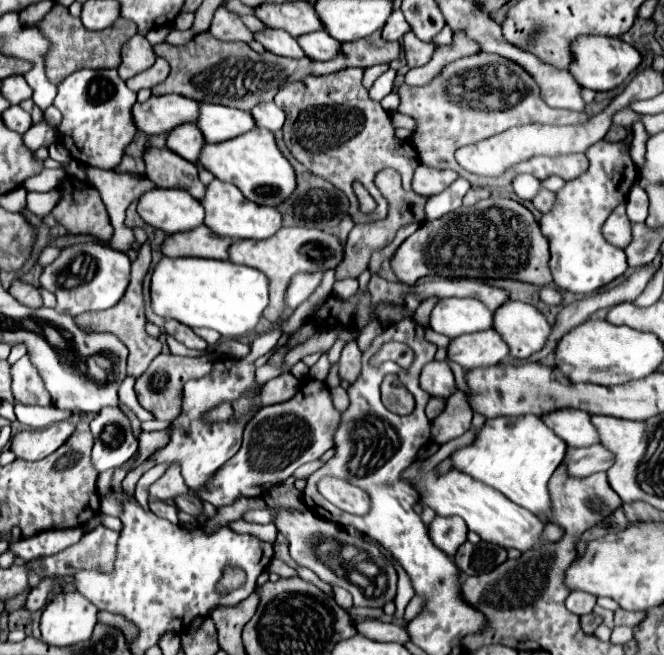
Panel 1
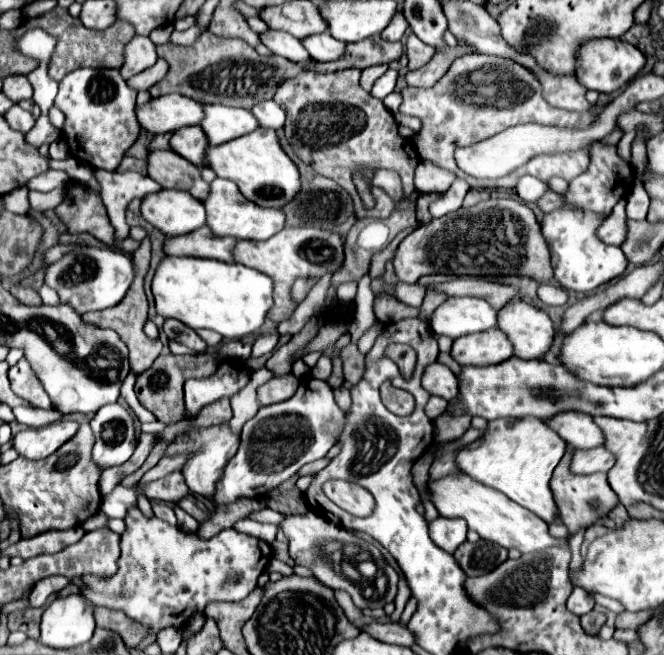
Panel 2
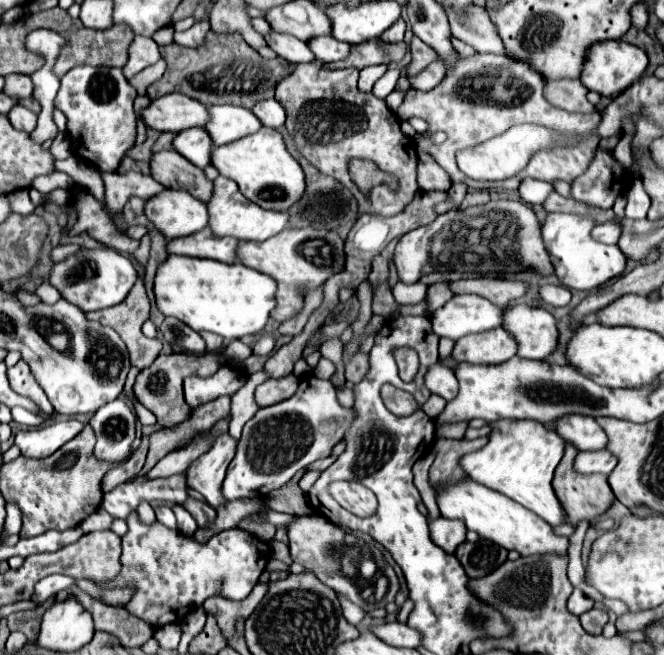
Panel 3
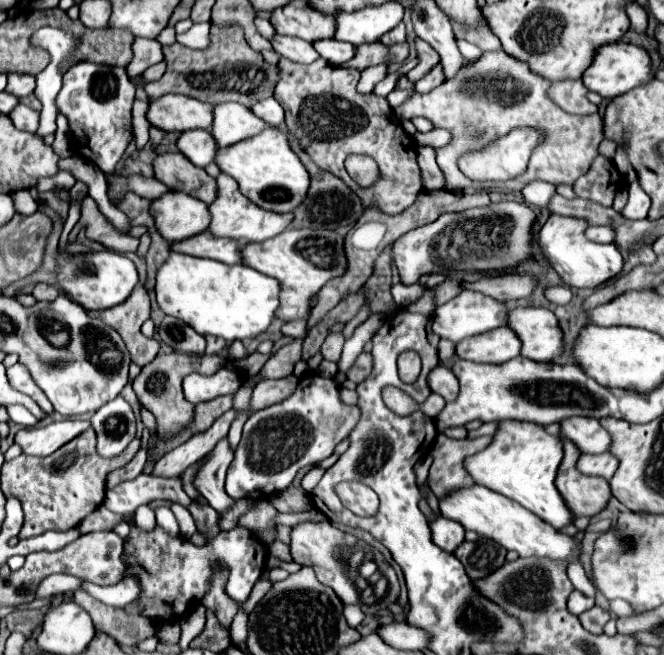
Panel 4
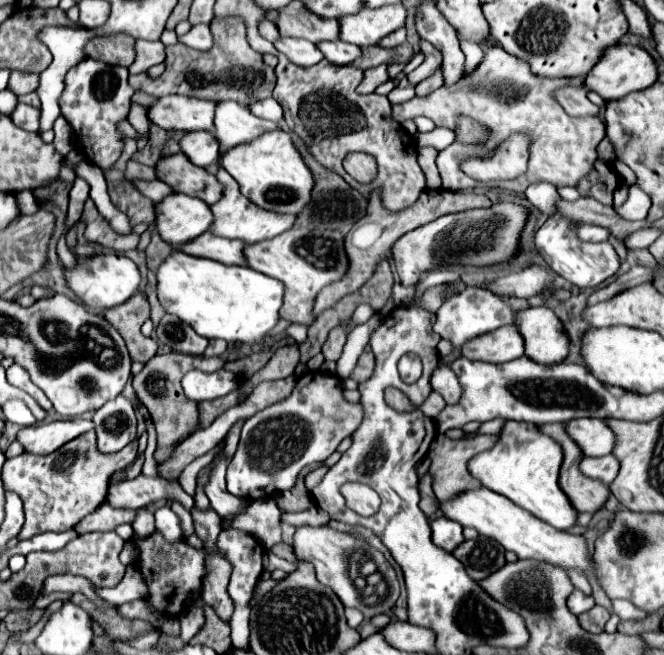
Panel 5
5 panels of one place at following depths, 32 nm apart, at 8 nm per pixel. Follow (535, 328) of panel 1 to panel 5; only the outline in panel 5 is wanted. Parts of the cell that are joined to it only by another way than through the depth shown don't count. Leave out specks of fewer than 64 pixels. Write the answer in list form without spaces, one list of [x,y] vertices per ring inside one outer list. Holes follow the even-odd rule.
[[[528,308],[516,314],[516,326],[524,336],[526,356],[538,364],[560,364],[566,360],[570,340],[558,316],[546,308]]]

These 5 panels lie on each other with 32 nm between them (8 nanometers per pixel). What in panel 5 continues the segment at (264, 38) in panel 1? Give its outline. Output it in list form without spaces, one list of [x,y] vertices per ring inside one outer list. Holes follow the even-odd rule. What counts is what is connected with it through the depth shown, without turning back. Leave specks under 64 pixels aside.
[[[280,38],[278,42],[274,42],[276,50],[280,50],[288,60],[292,60],[298,66],[314,66],[318,64],[324,56],[320,56],[320,50],[316,48],[316,44],[308,42],[308,40],[296,40],[296,38]]]

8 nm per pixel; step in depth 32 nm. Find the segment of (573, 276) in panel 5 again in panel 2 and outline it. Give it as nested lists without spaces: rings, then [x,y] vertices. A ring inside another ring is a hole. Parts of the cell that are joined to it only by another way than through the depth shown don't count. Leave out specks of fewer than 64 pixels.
[[[594,144],[590,150],[590,168],[580,174],[576,180],[570,182],[568,192],[564,198],[570,198],[568,210],[554,210],[544,216],[542,222],[542,234],[550,248],[552,256],[552,268],[558,272],[558,282],[566,290],[576,292],[590,292],[612,278],[618,278],[624,274],[628,260],[624,252],[616,246],[606,246],[600,242],[594,234],[594,230],[600,226],[602,218],[612,212],[614,204],[628,194],[630,182],[632,182],[632,168],[618,158],[614,146]],[[624,162],[624,172],[622,172]],[[578,208],[578,210],[574,210]]]

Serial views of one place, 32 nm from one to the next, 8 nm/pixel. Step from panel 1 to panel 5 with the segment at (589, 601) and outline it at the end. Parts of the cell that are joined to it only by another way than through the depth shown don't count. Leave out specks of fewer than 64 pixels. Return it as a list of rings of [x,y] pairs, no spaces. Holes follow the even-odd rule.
[[[574,590],[570,594],[570,598],[568,598],[568,608],[576,616],[582,614],[582,612],[586,612],[586,610],[590,610],[592,606],[594,606],[594,598],[588,596],[588,594],[584,594],[584,592],[580,592],[580,590]]]

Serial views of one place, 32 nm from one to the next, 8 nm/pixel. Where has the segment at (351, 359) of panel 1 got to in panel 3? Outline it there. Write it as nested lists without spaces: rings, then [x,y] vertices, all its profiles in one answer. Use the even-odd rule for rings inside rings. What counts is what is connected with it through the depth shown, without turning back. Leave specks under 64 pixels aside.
[[[358,352],[352,362],[346,366],[346,380],[358,384],[360,380],[364,380],[364,376],[368,374],[368,354]]]

